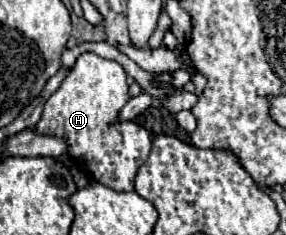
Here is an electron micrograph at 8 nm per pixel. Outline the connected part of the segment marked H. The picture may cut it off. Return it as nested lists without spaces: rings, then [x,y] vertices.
[[[82,53],[60,89],[44,103],[42,119],[36,123],[38,135],[64,137],[68,155],[76,159],[92,177],[114,191],[132,191],[140,165],[148,159],[152,139],[150,133],[135,121],[118,121],[120,109],[128,101],[126,71],[120,63]]]

